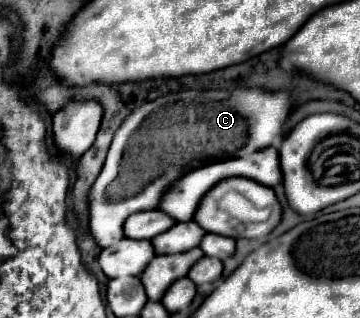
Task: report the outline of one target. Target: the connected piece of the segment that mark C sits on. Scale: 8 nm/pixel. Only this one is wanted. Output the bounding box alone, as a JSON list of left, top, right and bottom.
[89,89,291,247]

